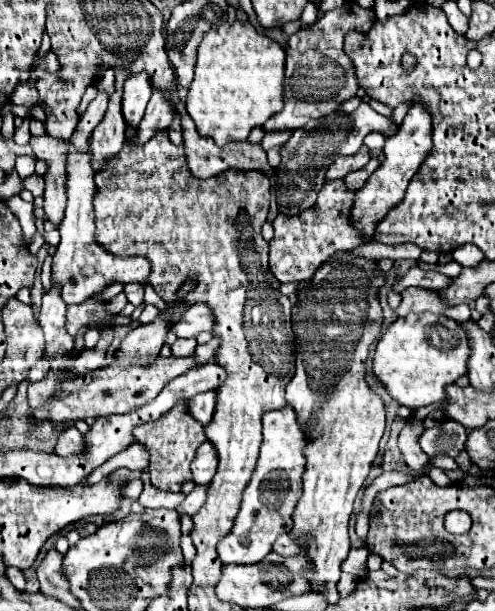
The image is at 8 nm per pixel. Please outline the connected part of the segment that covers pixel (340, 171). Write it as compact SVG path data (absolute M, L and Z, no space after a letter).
M362 146L360 154L354 154L352 158L336 158L326 170L326 180L342 180L346 174L360 170L368 160L370 160L370 156L368 156L366 146Z

